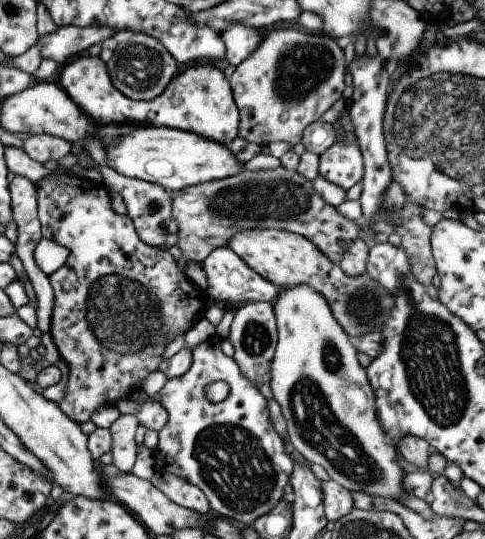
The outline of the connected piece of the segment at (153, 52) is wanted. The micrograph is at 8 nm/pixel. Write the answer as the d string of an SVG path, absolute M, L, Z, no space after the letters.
M134 33L119 38L119 45L106 64L107 73L115 89L127 98L143 101L153 100L161 93L165 93L171 79L177 77L177 68L177 61L161 41L145 33Z

